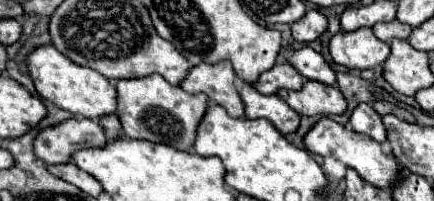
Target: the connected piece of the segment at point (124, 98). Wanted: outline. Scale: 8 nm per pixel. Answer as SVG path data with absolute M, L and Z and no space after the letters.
M150 74L136 80L118 80L116 90L118 118L128 138L158 142L182 152L192 152L198 124L210 106L210 98L206 94L192 96L182 88L168 84L164 78L160 78L160 74Z

